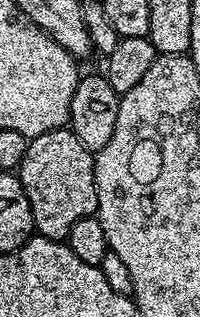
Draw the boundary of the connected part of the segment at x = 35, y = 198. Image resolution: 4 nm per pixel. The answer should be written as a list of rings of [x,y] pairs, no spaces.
[[[66,127],[47,131],[32,138],[19,166],[21,186],[31,203],[33,228],[52,241],[65,241],[79,219],[94,216],[97,211],[94,154]]]

